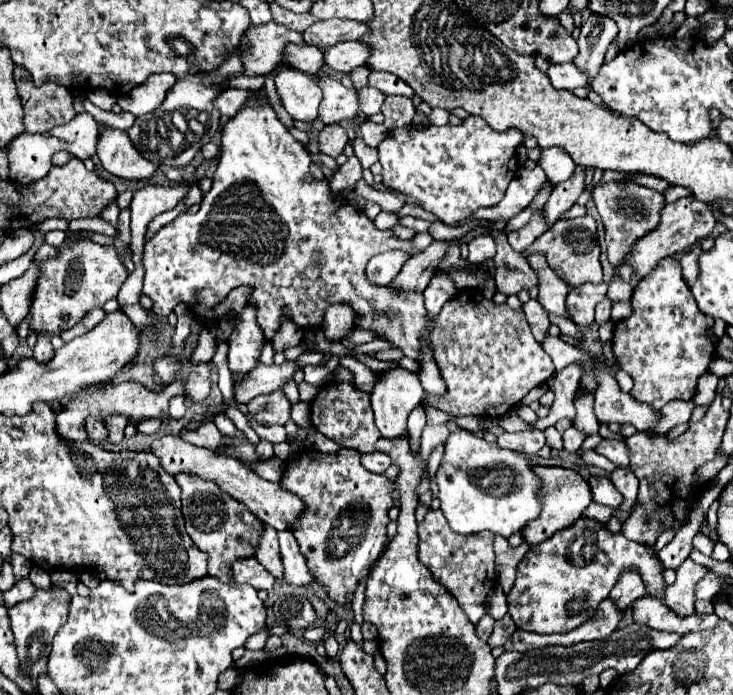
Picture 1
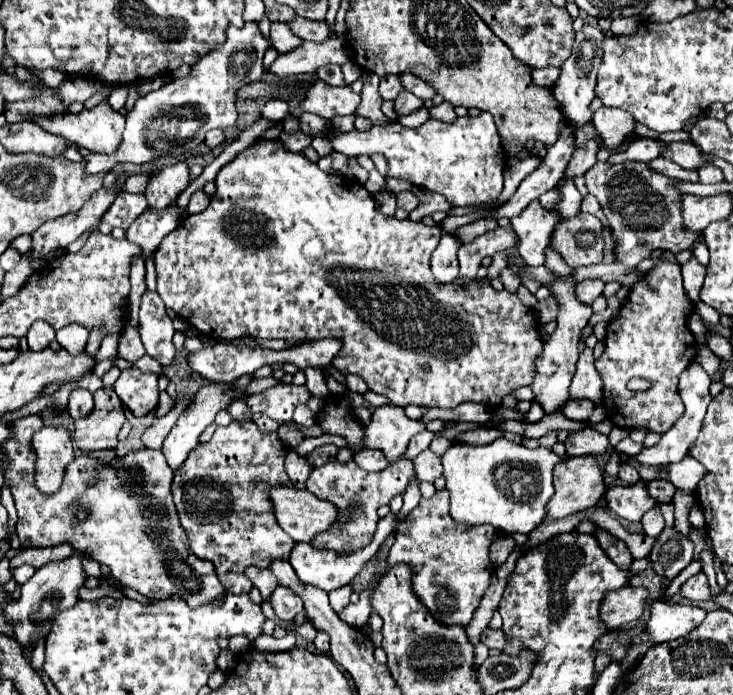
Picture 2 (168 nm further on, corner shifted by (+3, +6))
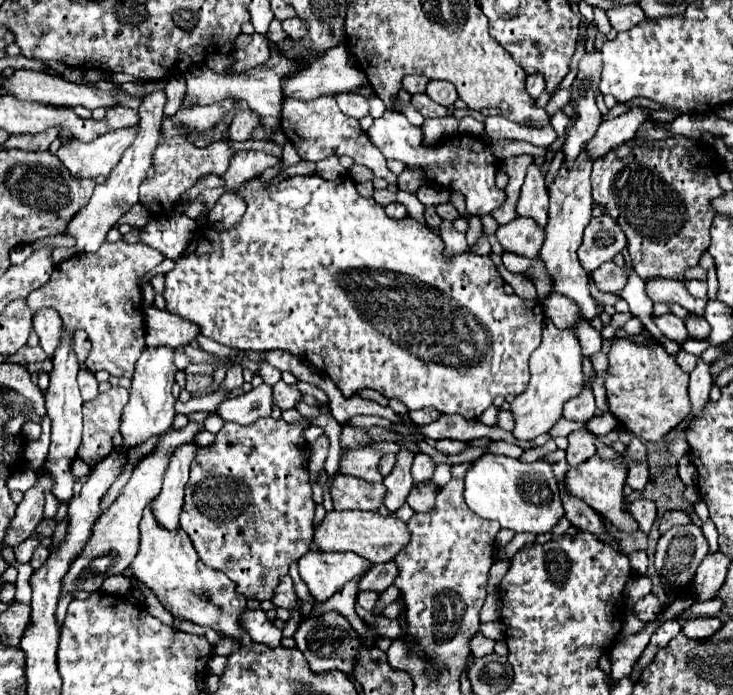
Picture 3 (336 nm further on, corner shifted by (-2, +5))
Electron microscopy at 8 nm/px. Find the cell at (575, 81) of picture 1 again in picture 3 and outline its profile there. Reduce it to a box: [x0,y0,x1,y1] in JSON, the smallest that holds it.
[526,74,546,100]

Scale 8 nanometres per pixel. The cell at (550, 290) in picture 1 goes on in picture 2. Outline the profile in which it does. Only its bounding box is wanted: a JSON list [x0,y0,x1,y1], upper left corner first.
[511,201,559,265]

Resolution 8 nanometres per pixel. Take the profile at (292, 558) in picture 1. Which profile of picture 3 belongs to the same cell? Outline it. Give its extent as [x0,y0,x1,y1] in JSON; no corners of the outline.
[298,552,372,604]

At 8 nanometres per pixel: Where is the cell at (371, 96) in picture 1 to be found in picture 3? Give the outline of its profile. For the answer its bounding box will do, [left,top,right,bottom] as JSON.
[402,76,430,94]

